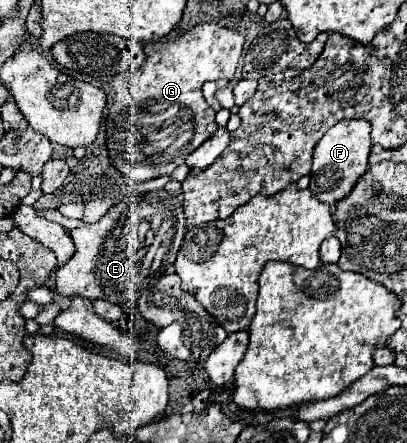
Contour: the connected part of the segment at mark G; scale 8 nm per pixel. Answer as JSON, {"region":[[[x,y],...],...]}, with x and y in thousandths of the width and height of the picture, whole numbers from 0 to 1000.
{"region":[[[486,54],[437,86],[359,99],[359,140],[344,153],[305,158],[275,185],[280,221],[260,266],[260,330],[270,339],[275,370],[329,411],[359,411],[403,393],[423,393],[442,370],[452,370],[457,352],[477,343],[501,316],[511,316],[536,289],[526,275],[531,248],[506,235],[496,217],[496,190],[506,181],[565,181],[580,163],[595,104],[600,81],[590,72],[531,54]]]}

